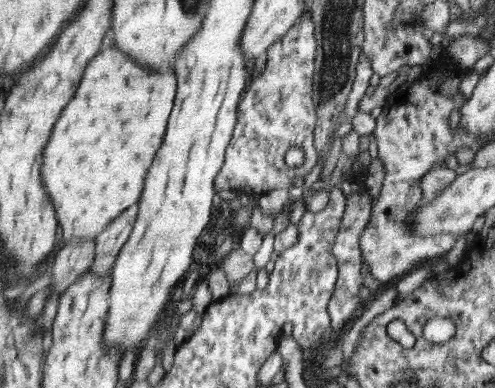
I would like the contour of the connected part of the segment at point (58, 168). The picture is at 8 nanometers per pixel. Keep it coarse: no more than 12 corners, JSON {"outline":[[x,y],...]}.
{"outline":[[119,48],[44,149],[63,241],[138,203],[177,80]]}

